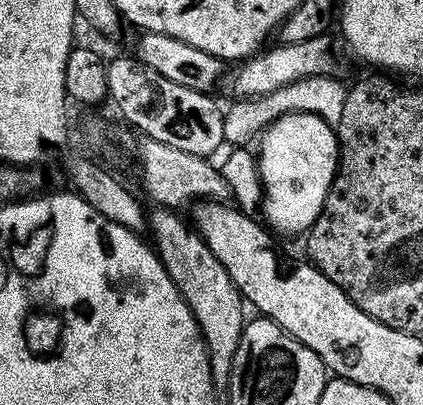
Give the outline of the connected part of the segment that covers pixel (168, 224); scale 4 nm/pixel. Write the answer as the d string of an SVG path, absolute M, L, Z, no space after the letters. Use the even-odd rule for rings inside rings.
M163 206L157 207L157 211L150 216L151 239L164 263L166 274L174 282L174 286L182 294L186 306L194 314L194 318L200 327L200 333L204 339L204 345L210 358L210 374L212 383L217 389L227 389L232 380L232 367L234 366L234 354L238 354L238 342L242 338L242 330L246 323L244 308L246 301L240 291L234 286L230 274L226 274L226 266L214 258L214 250L206 246L199 232L187 219L184 220L176 210L169 210Z

